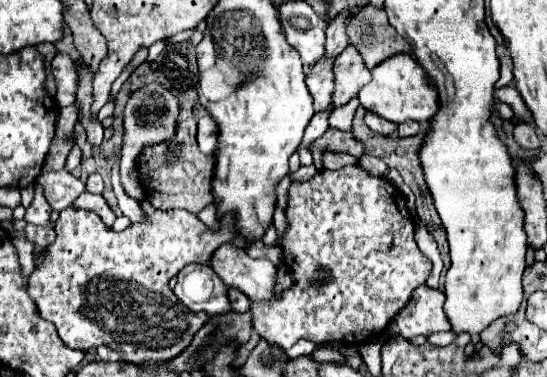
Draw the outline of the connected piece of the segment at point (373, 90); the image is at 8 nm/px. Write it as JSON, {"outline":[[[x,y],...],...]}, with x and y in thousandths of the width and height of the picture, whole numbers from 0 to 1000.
{"outline":[[[720,143],[706,159],[698,159],[691,175],[680,180],[680,212],[654,244],[658,276],[691,302],[695,313],[706,313],[713,324],[739,324],[739,318],[761,318],[761,324],[782,324],[797,292],[801,292],[801,249],[797,233],[782,223],[775,186],[750,143]]]}

